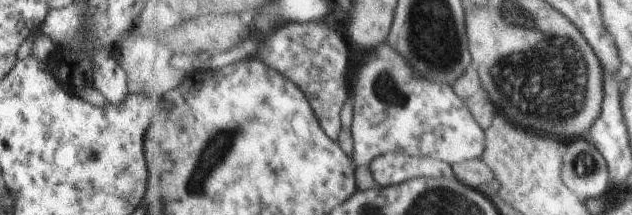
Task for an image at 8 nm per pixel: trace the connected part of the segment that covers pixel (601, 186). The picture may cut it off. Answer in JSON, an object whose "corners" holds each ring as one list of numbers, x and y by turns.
{"corners":[[587,137,570,142,563,159,564,182,580,198,602,196,610,190,609,162]]}

